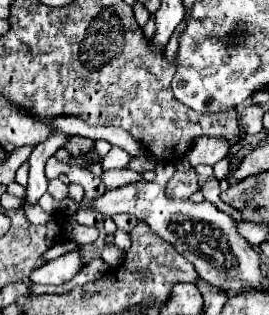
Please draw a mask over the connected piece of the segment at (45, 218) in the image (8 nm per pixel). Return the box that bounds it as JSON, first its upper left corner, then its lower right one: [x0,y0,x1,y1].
[24,203,54,225]

